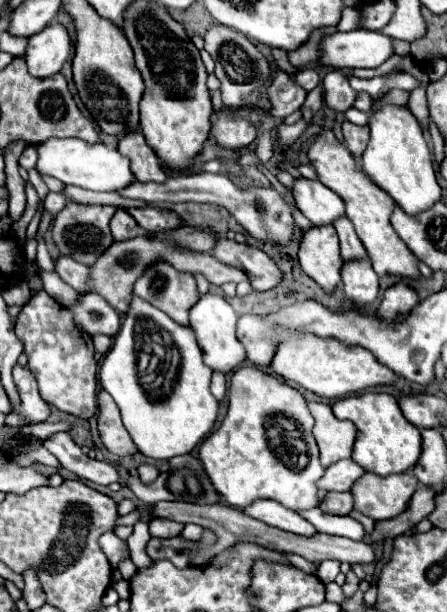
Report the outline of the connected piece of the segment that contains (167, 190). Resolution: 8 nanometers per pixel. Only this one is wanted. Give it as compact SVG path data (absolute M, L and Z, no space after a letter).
M194 172L194 174L174 174L166 182L134 182L128 188L118 192L120 196L126 198L138 198L148 204L152 202L202 202L202 204L218 204L224 206L236 220L238 224L256 240L270 240L284 244L292 236L292 212L290 206L284 202L284 198L274 190L274 188L250 188L250 190L240 190L234 186L234 182L224 176L224 174L206 174L206 172Z

